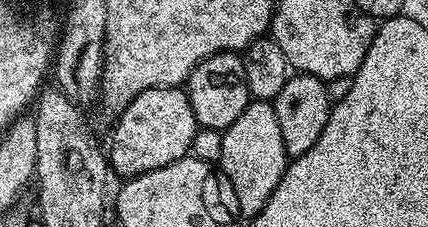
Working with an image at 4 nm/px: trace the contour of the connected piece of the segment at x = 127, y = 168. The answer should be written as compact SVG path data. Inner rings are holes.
M168 87L167 89L147 89L135 97L121 114L116 116L113 127L113 140L107 143L107 162L114 176L121 175L122 180L142 175L155 169L163 169L175 161L186 158L192 152L195 133L197 132L197 118L191 109L188 90L181 87Z

